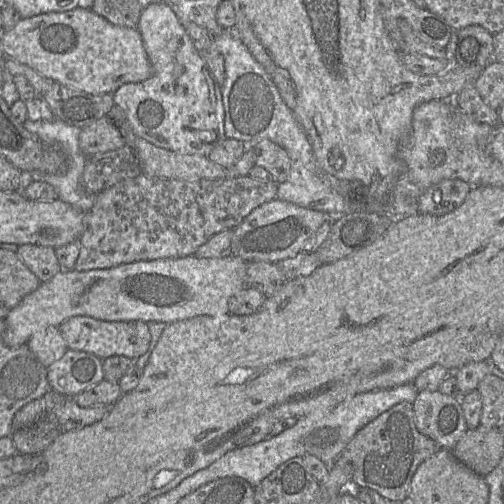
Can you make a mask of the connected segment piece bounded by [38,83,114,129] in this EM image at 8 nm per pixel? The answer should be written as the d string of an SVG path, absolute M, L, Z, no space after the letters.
M58 83L41 96L55 119L77 128L84 128L107 116L114 106L112 94L90 95Z

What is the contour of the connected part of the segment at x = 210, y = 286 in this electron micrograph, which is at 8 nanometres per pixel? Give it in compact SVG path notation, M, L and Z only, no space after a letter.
M190 255L89 271L61 270L8 310L3 341L12 348L26 345L35 332L49 326L61 327L73 316L165 324L203 315L223 316L229 313L230 298L246 287L247 266L248 262L234 255L225 258Z

